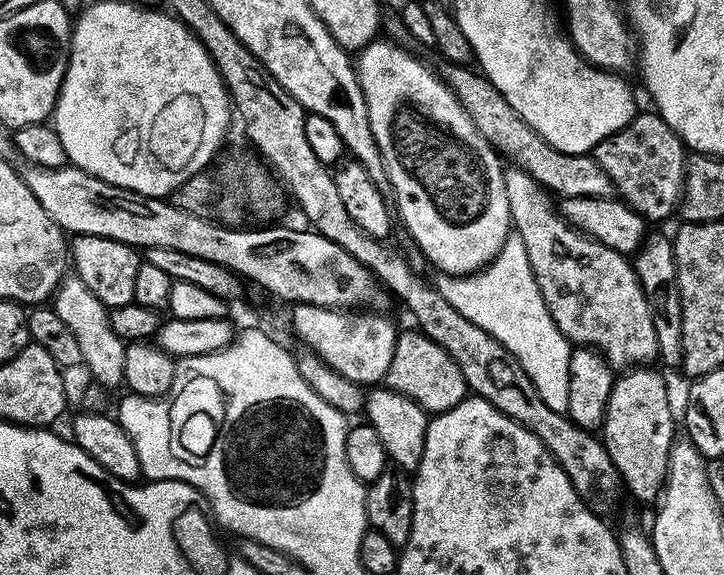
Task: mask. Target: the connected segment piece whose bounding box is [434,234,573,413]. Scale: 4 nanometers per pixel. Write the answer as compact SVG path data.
M509 234L506 242L491 262L472 273L471 276L437 275L434 286L474 326L486 330L526 370L530 382L542 394L542 402L550 406L550 410L567 413L570 402L570 354L573 345L564 337L562 330L550 318L550 310L546 310L546 302L538 290L538 282L532 273L530 258L526 254L526 246L522 246L522 238Z

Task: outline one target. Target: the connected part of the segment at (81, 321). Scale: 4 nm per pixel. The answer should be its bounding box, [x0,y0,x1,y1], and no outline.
[54,274,126,390]

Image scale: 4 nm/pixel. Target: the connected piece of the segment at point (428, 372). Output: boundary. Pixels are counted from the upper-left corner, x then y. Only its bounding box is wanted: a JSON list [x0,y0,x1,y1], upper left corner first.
[383,331,470,414]

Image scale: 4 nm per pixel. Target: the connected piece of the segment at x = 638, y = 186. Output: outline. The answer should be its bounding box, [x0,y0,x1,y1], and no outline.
[594,111,686,221]

